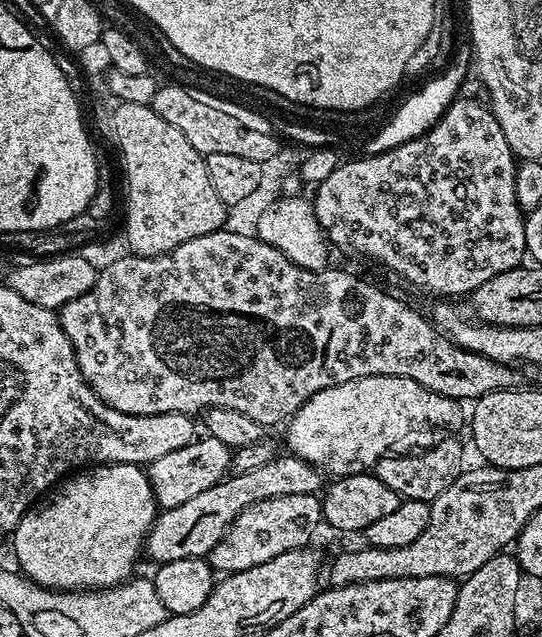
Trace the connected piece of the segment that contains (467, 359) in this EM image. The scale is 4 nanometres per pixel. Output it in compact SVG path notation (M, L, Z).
M230 227L212 231L208 235L200 235L196 239L188 239L188 243L180 243L171 253L159 257L136 257L125 255L119 261L111 263L107 269L99 272L96 283L80 299L72 299L62 306L58 313L58 321L62 325L64 335L74 348L76 363L82 372L82 378L96 391L96 395L108 407L128 415L160 415L161 413L184 413L198 415L208 409L224 407L232 411L244 411L248 419L256 419L263 427L281 426L297 409L312 395L324 391L328 387L336 387L340 383L348 383L352 379L365 377L407 377L428 391L436 391L445 397L452 397L459 402L477 399L489 392L501 389L512 389L523 384L517 368L504 363L496 363L471 349L460 347L438 330L437 325L429 316L426 317L418 309L405 305L398 297L385 293L378 285L357 277L354 273L345 273L342 269L328 267L320 273L310 269L302 269L294 265L276 247L264 243L257 235L250 237L246 233L233 233Z

